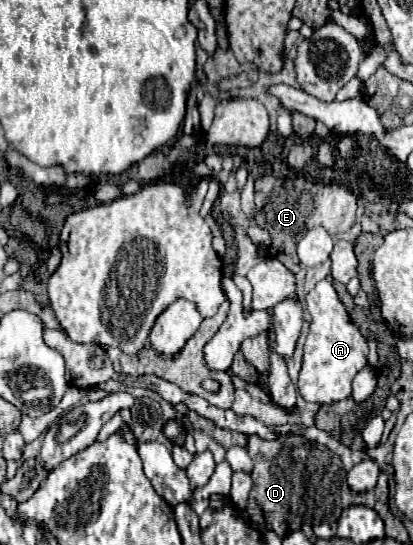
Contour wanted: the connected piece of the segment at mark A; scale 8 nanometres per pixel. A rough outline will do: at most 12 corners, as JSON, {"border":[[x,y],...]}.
{"border":[[330,280],[306,294],[312,324],[298,380],[306,402],[352,394],[366,338]]}

